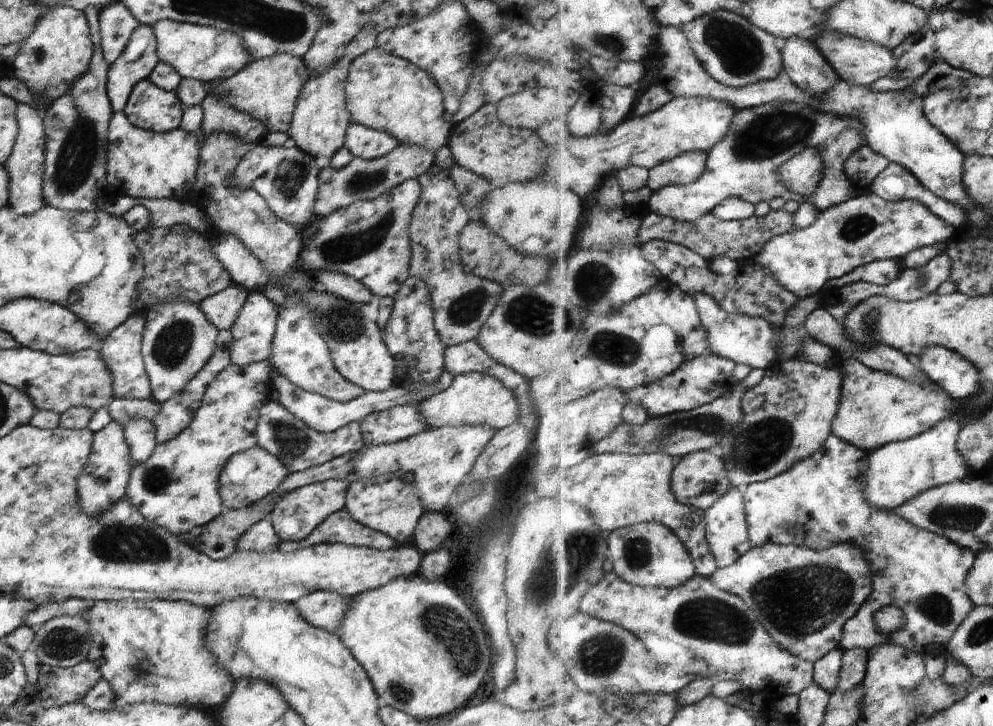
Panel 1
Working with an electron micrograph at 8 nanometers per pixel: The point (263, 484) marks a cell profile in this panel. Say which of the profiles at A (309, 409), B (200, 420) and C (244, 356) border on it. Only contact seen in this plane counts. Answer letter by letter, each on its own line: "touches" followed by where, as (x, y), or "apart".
A: apart
B: touches (222, 469)
C: apart

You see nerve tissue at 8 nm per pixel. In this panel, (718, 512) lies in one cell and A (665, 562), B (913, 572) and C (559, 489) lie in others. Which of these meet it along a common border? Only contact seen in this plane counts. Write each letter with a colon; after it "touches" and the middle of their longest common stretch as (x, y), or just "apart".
A: apart
B: touches (747, 519)
C: touches (708, 541)

